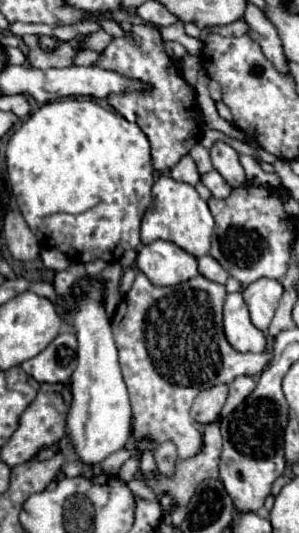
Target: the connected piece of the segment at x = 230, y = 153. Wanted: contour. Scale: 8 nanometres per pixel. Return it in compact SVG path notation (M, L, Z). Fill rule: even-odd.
M215 141L211 147L211 161L213 167L227 179L231 187L239 187L245 183L245 171L239 163L237 151L229 143Z

